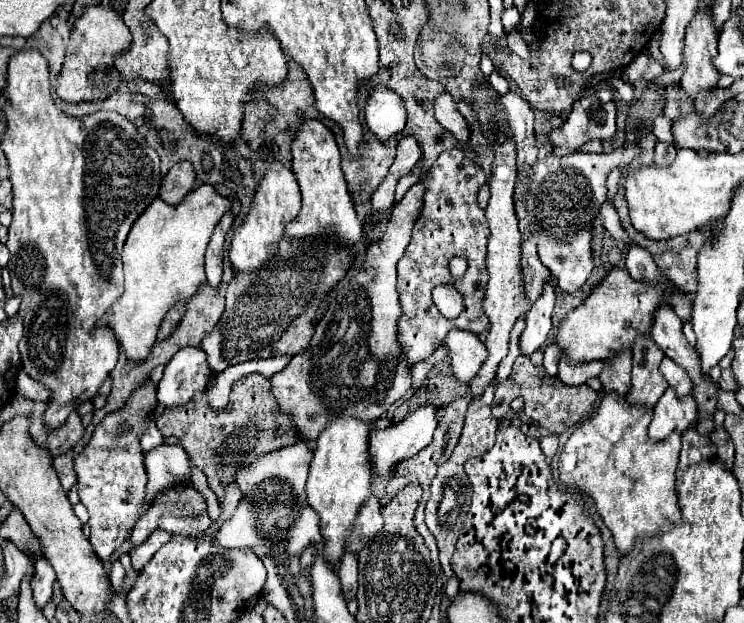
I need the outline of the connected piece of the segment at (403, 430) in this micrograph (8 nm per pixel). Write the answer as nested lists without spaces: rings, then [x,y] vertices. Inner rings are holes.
[[[424,405],[424,407],[418,407],[414,413],[410,413],[406,419],[402,419],[400,423],[396,425],[390,425],[388,429],[382,429],[382,431],[372,431],[370,433],[370,459],[372,459],[372,465],[374,465],[374,471],[378,475],[384,475],[388,473],[396,463],[416,455],[418,451],[422,451],[424,447],[428,447],[432,443],[432,435],[434,435],[434,429],[438,427],[438,407],[436,405]]]

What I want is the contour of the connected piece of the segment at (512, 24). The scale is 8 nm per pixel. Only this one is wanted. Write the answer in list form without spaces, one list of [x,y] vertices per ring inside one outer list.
[[[516,7],[504,9],[504,13],[502,13],[502,25],[504,25],[504,31],[506,31],[506,33],[514,31],[514,29],[518,27],[518,23],[520,23],[520,13],[518,13],[518,9],[516,9]]]

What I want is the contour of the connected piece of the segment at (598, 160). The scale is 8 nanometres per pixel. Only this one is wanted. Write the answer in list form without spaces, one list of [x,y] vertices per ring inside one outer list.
[[[626,145],[602,155],[548,155],[544,159],[538,159],[534,165],[524,165],[520,175],[526,175],[526,179],[532,181],[526,195],[514,201],[516,215],[520,221],[520,235],[522,239],[536,235],[538,259],[550,269],[552,277],[556,279],[556,285],[562,291],[574,293],[590,277],[594,267],[592,223],[600,215],[600,205],[608,201],[606,177],[614,167],[626,169],[626,165],[638,155],[642,155],[640,145]]]

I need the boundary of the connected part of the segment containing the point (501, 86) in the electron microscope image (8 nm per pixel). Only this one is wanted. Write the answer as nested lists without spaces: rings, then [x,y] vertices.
[[[492,71],[492,75],[488,77],[490,85],[500,93],[500,95],[506,95],[510,91],[510,83],[506,81],[506,77],[500,77],[496,71]]]

